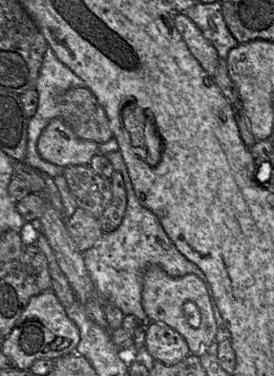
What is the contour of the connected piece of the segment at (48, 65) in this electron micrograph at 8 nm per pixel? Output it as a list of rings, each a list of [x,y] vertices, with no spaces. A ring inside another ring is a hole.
[[[48,46],[44,54],[44,59],[39,71],[39,76],[35,86],[38,93],[38,104],[35,114],[28,119],[28,140],[27,140],[27,153],[24,162],[39,172],[45,172],[48,175],[55,176],[63,173],[64,167],[52,164],[41,158],[37,151],[37,141],[43,129],[54,118],[60,117],[60,110],[57,106],[57,97],[61,93],[70,88],[85,88],[86,84],[79,78],[70,68],[64,65],[55,55],[53,50]]]

